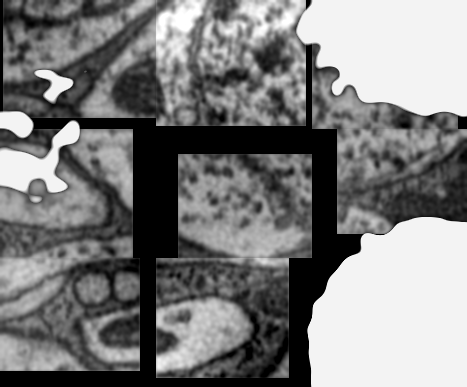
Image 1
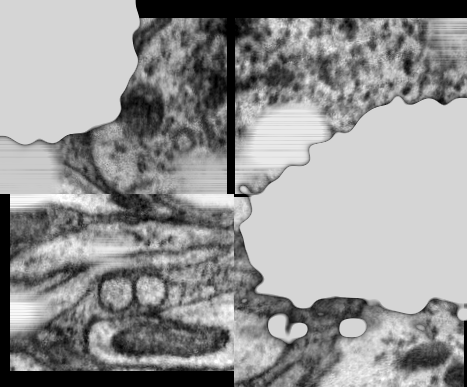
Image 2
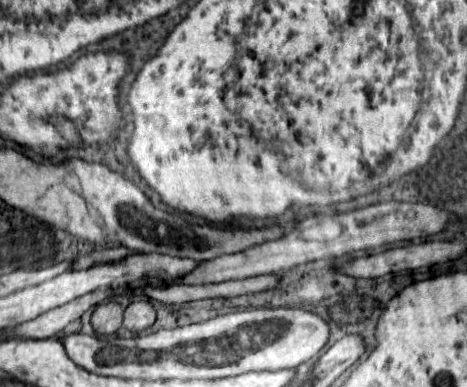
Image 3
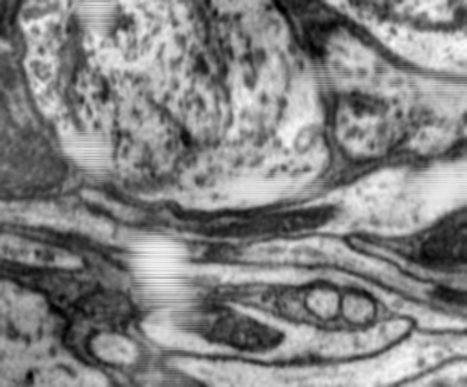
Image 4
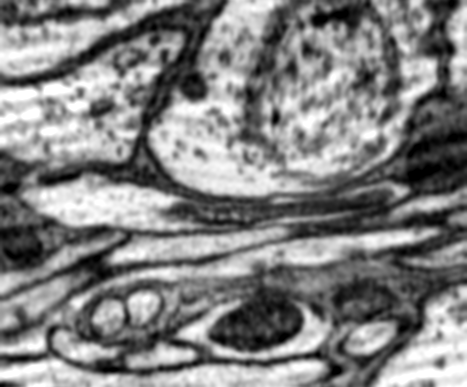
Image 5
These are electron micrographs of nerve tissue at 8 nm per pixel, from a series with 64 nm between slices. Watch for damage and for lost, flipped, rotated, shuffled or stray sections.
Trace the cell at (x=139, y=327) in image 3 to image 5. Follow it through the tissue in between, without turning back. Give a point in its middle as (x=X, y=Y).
(x=143, y=306)

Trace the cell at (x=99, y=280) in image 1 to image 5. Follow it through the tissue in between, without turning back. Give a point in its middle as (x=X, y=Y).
(x=109, y=316)

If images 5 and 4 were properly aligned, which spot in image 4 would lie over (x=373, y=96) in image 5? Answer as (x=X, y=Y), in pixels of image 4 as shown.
(x=98, y=100)

